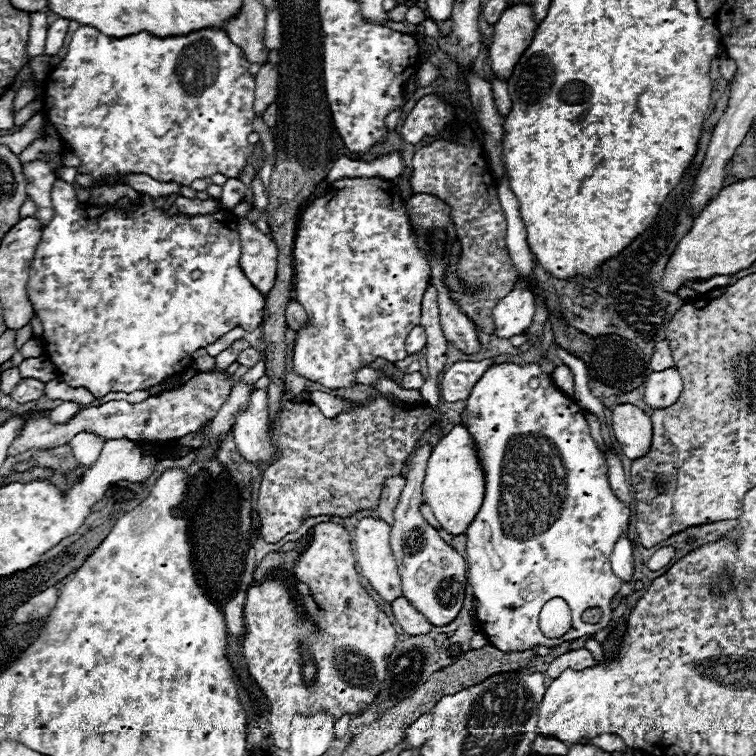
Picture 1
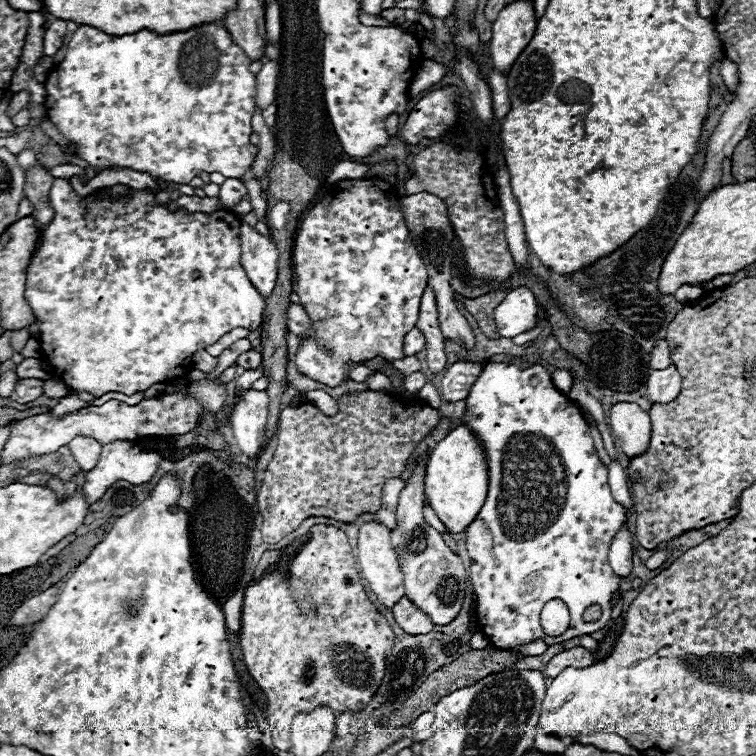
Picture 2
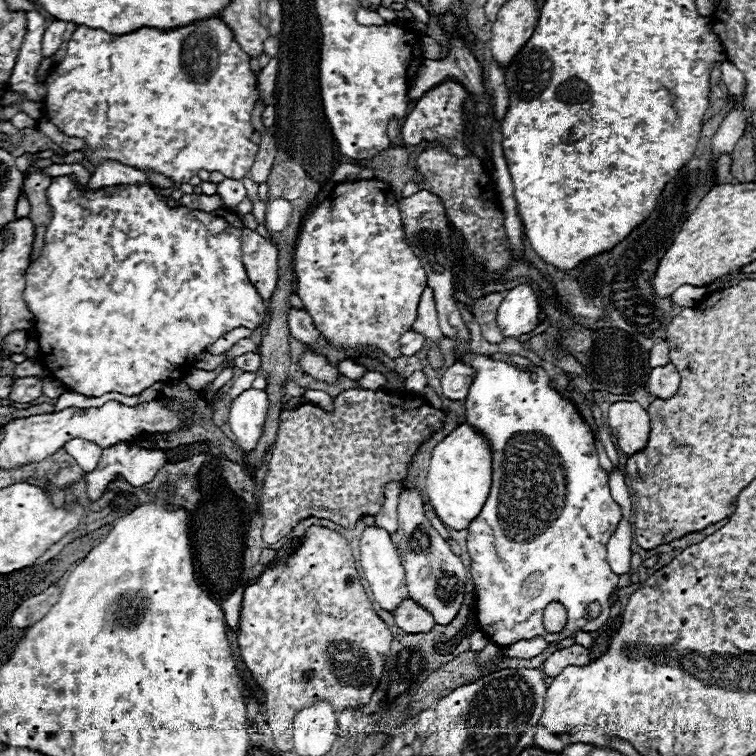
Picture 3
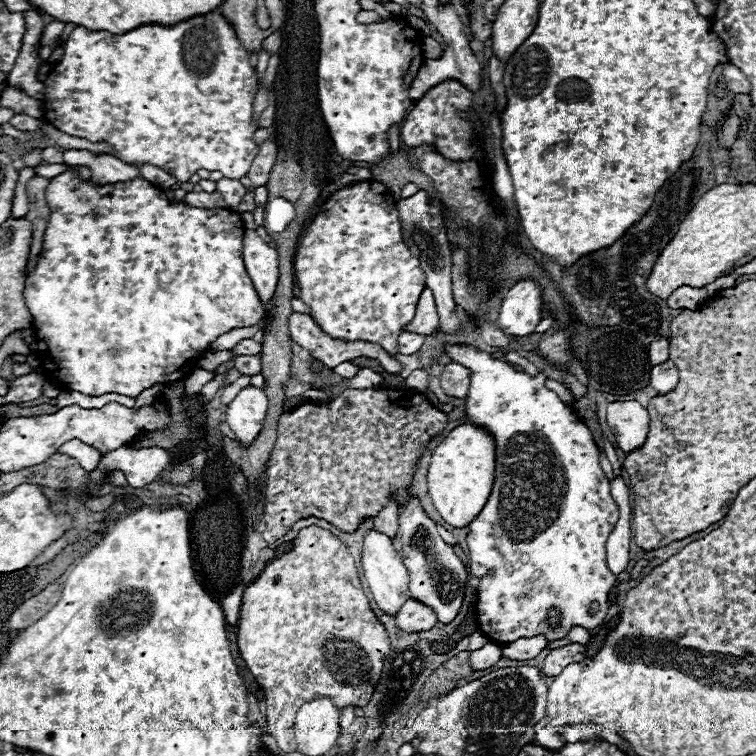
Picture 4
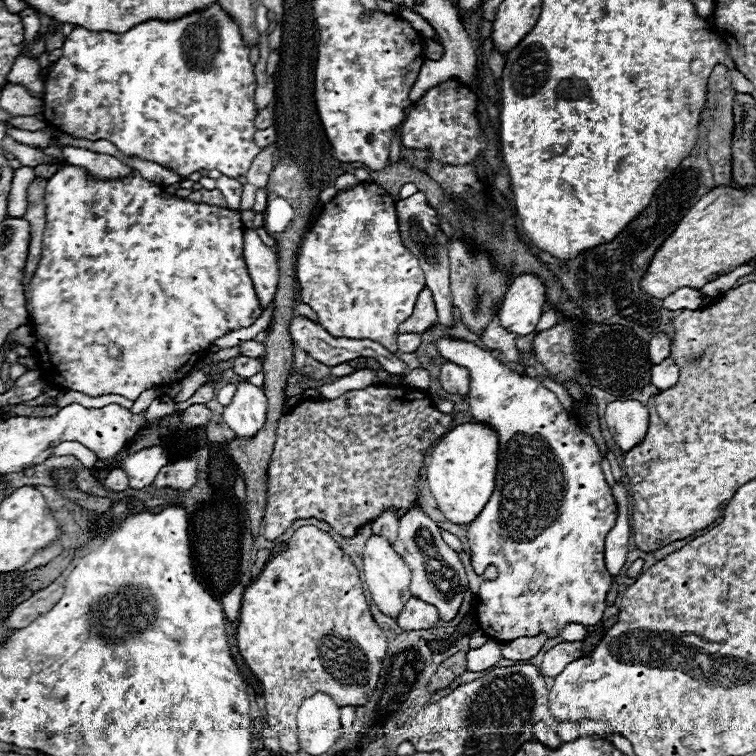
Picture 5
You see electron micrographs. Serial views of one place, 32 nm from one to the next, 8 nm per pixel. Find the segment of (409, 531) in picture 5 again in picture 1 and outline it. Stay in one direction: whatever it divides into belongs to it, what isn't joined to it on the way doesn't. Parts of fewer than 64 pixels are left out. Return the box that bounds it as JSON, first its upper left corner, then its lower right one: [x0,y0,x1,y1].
[390,444,468,626]

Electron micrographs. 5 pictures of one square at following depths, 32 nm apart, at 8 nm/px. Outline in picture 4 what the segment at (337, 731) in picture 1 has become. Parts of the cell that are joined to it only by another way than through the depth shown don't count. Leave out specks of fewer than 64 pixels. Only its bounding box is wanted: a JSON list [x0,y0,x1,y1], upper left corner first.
[338,706,354,734]

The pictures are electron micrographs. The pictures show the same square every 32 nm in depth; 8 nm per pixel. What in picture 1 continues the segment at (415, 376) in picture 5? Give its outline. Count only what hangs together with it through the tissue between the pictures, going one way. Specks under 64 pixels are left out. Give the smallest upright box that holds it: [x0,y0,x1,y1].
[400,372,424,388]

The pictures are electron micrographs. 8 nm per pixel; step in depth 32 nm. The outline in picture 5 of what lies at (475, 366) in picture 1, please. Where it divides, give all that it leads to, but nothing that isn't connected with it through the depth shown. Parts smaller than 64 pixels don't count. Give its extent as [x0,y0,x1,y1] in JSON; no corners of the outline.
[440,364,470,396]

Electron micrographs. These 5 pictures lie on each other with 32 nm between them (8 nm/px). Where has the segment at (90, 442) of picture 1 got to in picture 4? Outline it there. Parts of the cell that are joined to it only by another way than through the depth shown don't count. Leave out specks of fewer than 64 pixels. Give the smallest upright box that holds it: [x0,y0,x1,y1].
[58,440,100,472]

